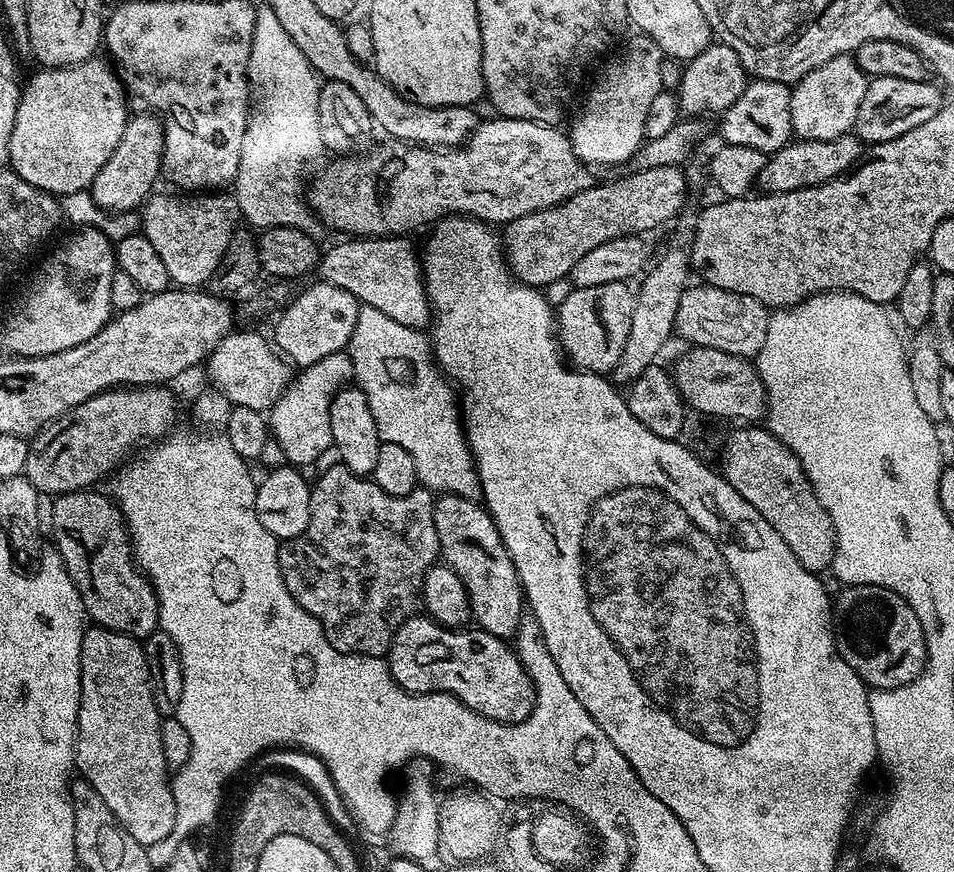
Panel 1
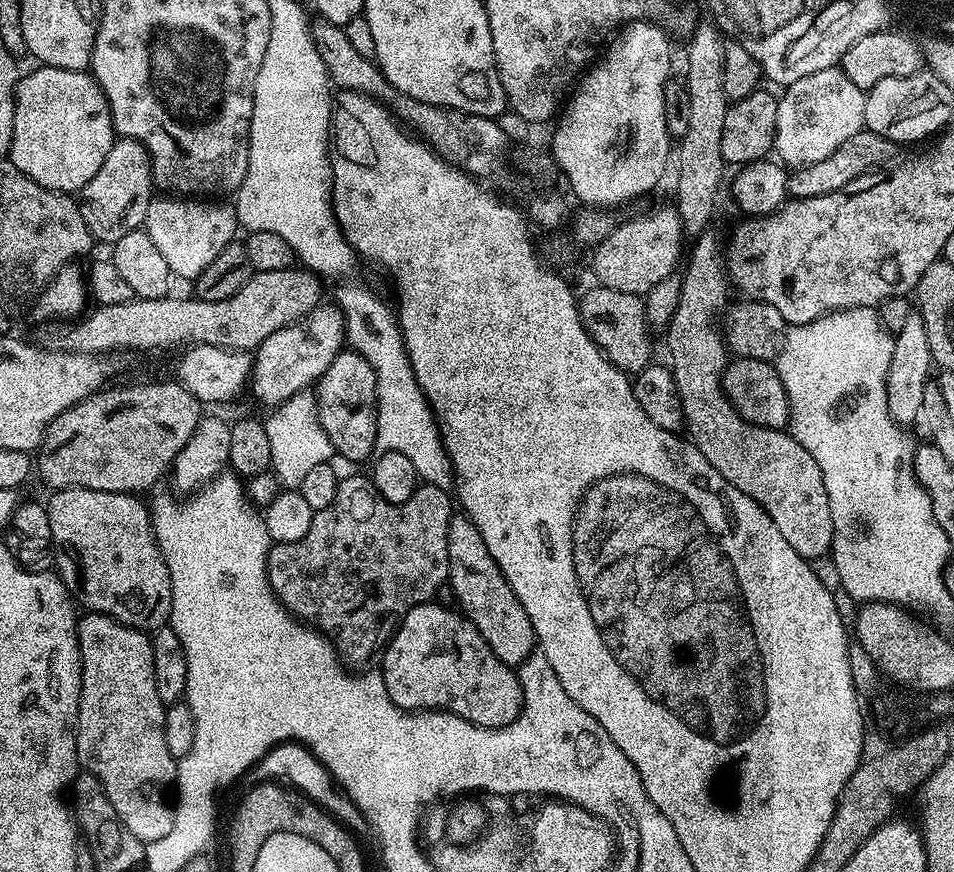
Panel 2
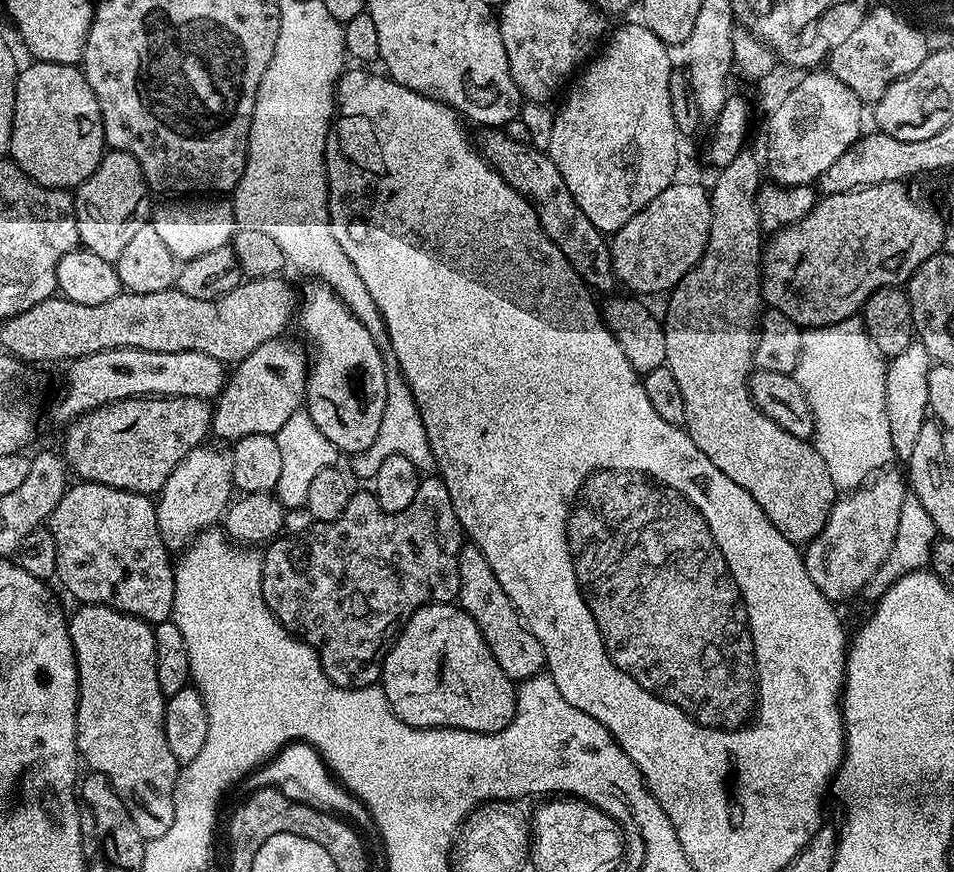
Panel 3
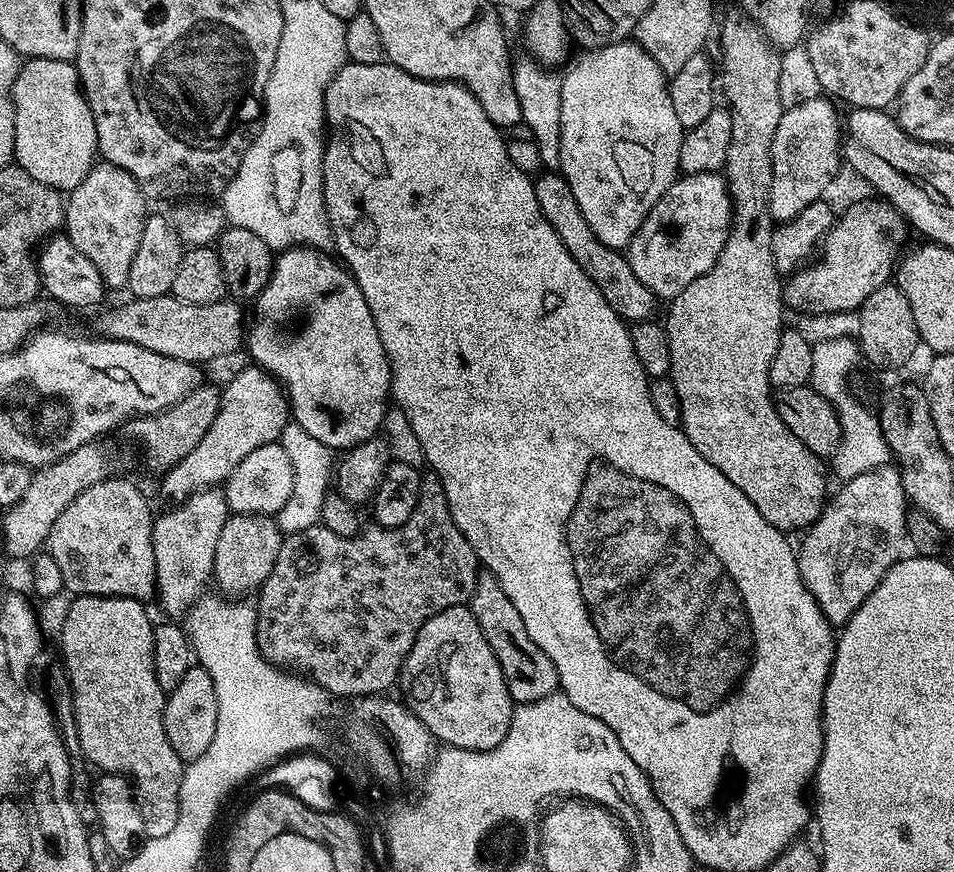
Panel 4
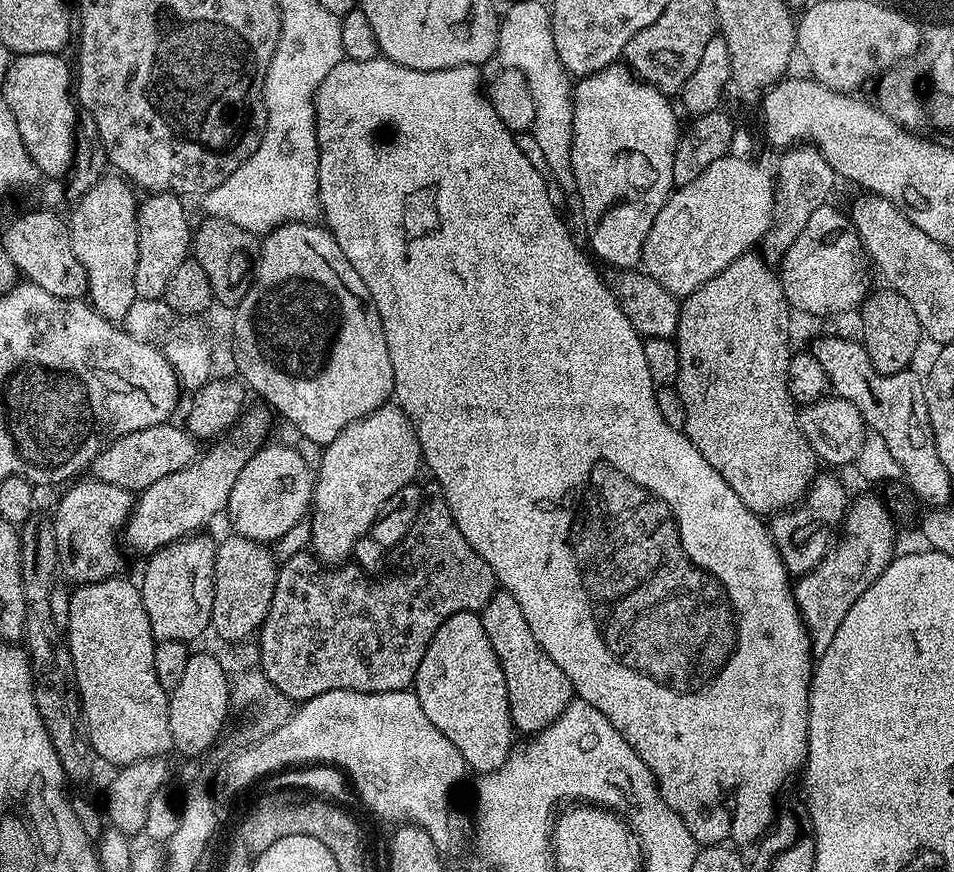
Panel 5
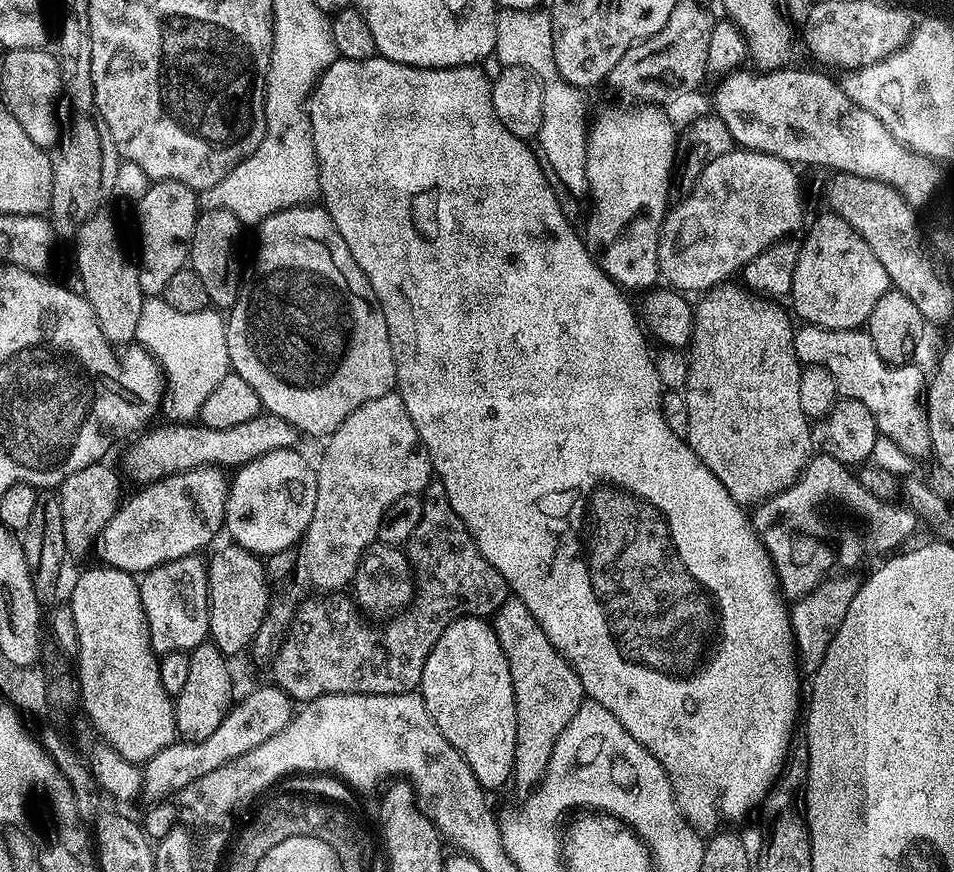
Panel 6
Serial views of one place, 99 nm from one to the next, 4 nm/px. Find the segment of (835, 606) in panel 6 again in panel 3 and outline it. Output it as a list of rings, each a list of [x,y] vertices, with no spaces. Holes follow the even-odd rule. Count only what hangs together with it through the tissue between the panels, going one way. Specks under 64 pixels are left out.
[[[884,470],[884,480],[880,480],[880,484],[865,483],[859,488],[851,489],[845,496],[848,497],[845,500],[843,497],[832,508],[830,518],[823,530],[806,545],[802,552],[806,570],[810,578],[814,578],[814,586],[818,586],[818,590],[822,590],[824,597],[833,602],[848,600],[855,592],[863,593],[873,574],[884,565],[884,560],[890,554],[898,534],[900,511],[906,499],[906,480],[903,475],[898,480],[892,480],[892,470]]]

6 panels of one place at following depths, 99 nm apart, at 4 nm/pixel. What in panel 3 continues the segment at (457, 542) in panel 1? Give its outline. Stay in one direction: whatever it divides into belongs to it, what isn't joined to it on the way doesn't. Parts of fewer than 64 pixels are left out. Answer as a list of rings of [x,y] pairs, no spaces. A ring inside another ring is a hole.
[[[471,542],[465,543],[458,554],[458,582],[459,607],[463,608],[466,614],[470,614],[478,630],[482,630],[482,638],[486,638],[486,646],[490,646],[494,662],[502,666],[502,674],[509,676],[513,682],[541,675],[546,668],[542,642],[538,642],[538,638],[530,634],[516,607],[510,602],[506,590],[502,590],[498,578],[494,578],[494,570],[490,570],[486,554],[482,554],[480,547]]]

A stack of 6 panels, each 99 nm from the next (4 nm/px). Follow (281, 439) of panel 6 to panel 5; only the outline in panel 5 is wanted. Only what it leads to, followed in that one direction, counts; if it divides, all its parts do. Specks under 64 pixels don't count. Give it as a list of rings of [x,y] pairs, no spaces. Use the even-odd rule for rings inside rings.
[[[176,422],[159,424],[158,426],[146,426],[146,430],[134,430],[134,434],[126,434],[113,440],[107,448],[99,452],[93,458],[90,465],[90,476],[93,480],[110,482],[110,486],[122,486],[122,490],[139,494],[154,486],[154,482],[166,478],[166,474],[174,474],[174,470],[182,470],[191,464],[198,455],[198,441],[196,437],[188,433],[187,427],[176,425]]]

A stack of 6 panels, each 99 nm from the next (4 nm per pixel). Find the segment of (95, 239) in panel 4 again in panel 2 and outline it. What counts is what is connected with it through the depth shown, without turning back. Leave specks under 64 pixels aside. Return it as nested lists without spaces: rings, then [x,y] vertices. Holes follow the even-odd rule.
[[[117,139],[112,145],[110,154],[106,154],[106,162],[98,166],[98,174],[86,182],[86,186],[78,193],[80,213],[88,229],[92,231],[97,241],[105,240],[108,246],[116,243],[122,234],[130,234],[135,228],[141,227],[146,218],[146,210],[154,199],[154,185],[152,183],[152,159],[148,156],[141,140]]]

